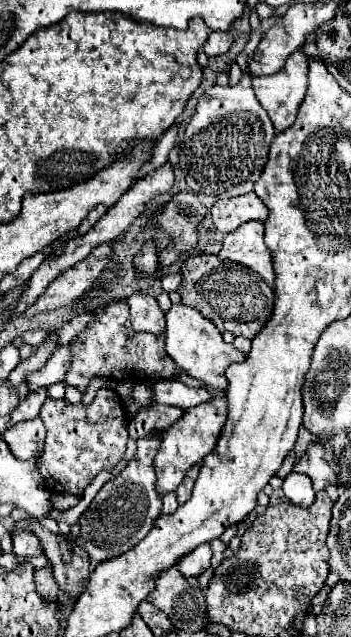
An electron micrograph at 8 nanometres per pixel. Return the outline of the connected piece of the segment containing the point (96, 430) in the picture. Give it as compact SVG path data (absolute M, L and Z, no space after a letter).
M105 386L97 390L97 396L89 406L47 398L39 418L47 428L47 438L43 454L37 460L37 468L45 480L46 488L51 491L60 489L66 494L81 495L85 486L89 486L103 468L115 468L125 456L129 440L129 416L125 414L121 396L113 388Z

